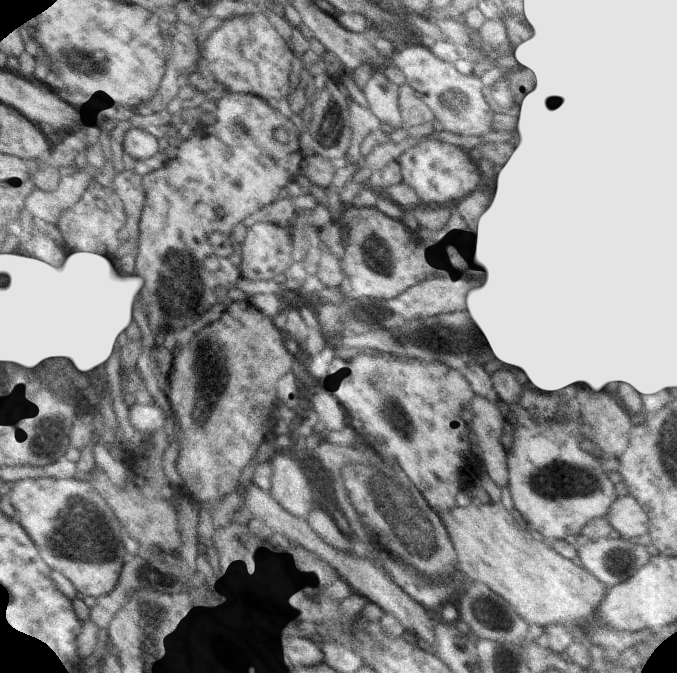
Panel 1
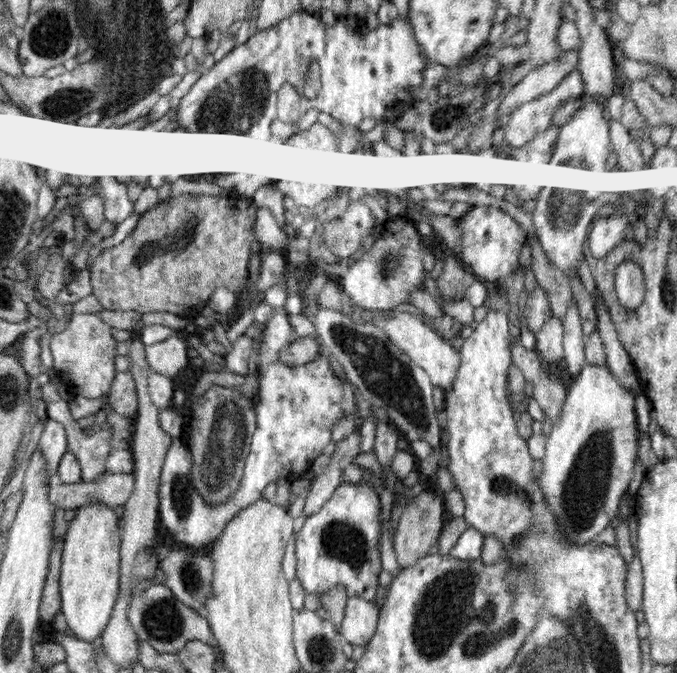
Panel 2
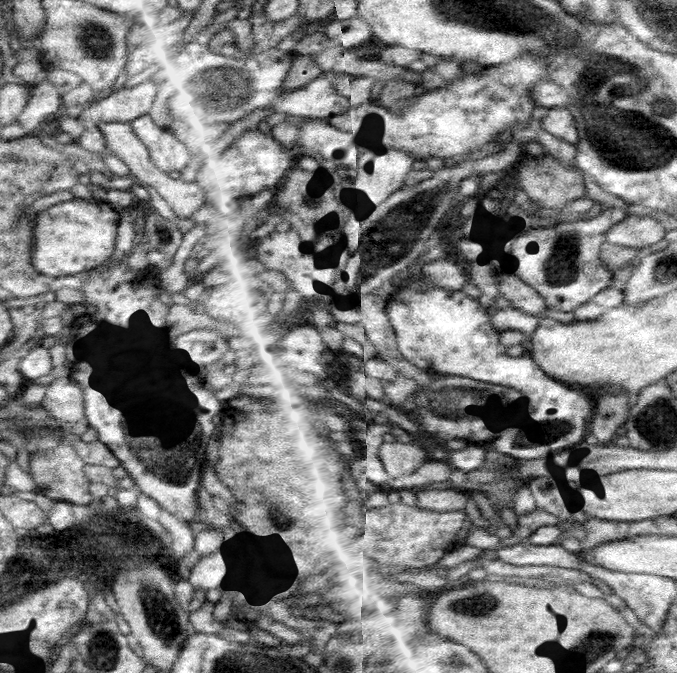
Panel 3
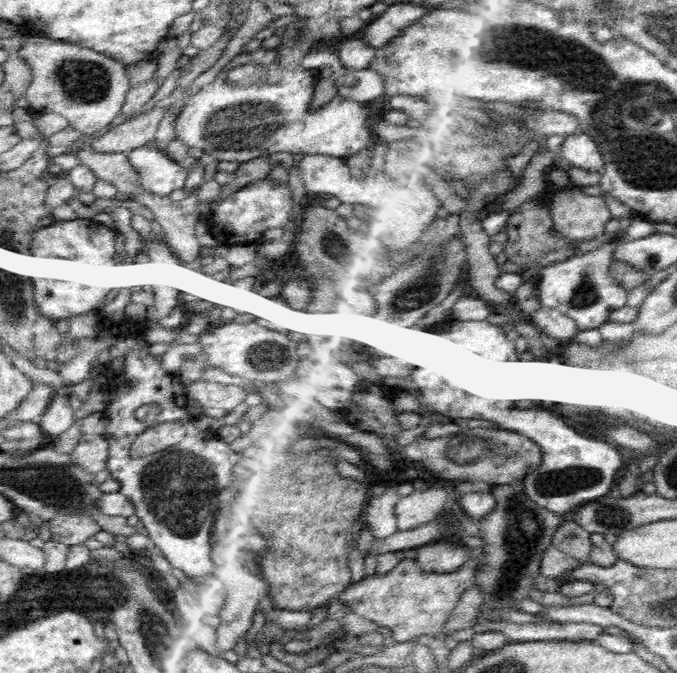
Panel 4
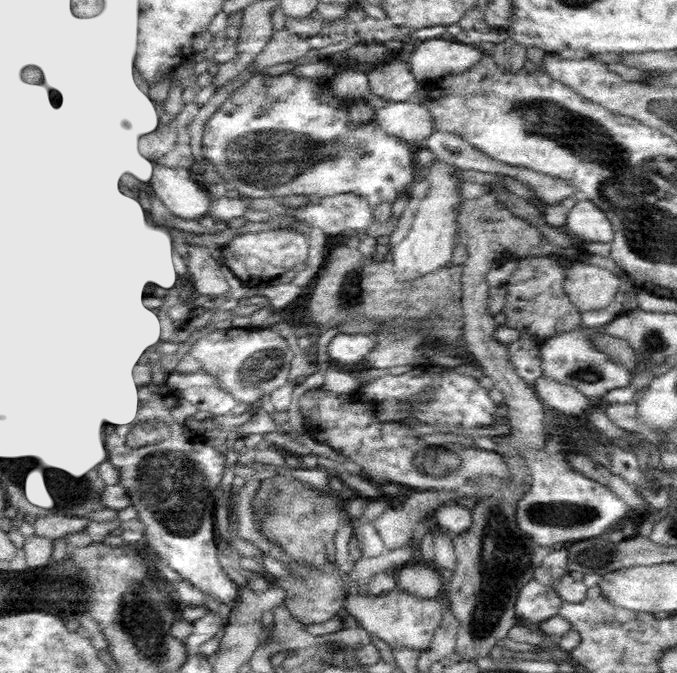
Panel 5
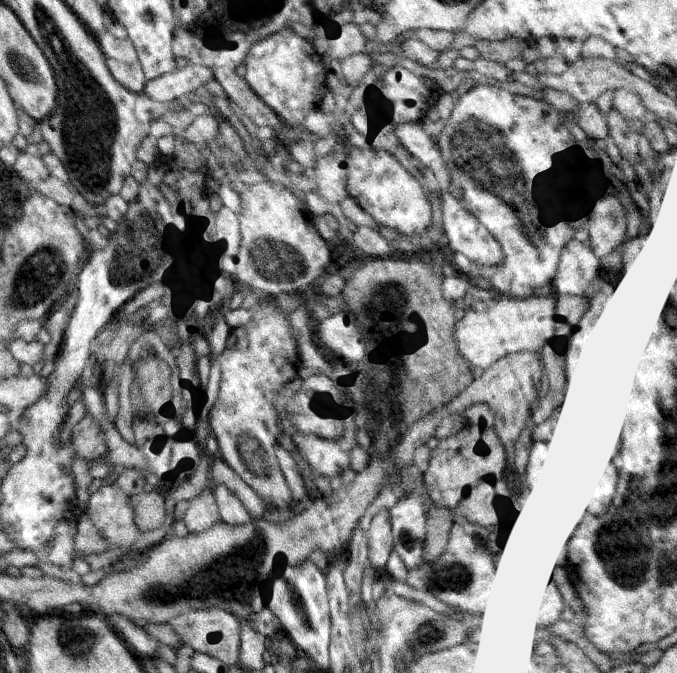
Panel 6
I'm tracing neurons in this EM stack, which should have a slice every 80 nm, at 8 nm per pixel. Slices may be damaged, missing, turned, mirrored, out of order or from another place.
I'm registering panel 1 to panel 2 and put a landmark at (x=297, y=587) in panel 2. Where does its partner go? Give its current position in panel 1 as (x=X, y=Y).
(x=553, y=540)

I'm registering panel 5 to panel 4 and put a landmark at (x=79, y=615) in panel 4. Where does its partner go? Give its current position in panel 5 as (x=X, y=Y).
(x=57, y=620)

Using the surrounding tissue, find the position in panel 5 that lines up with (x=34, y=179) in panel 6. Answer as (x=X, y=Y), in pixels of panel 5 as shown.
(x=51, y=552)

